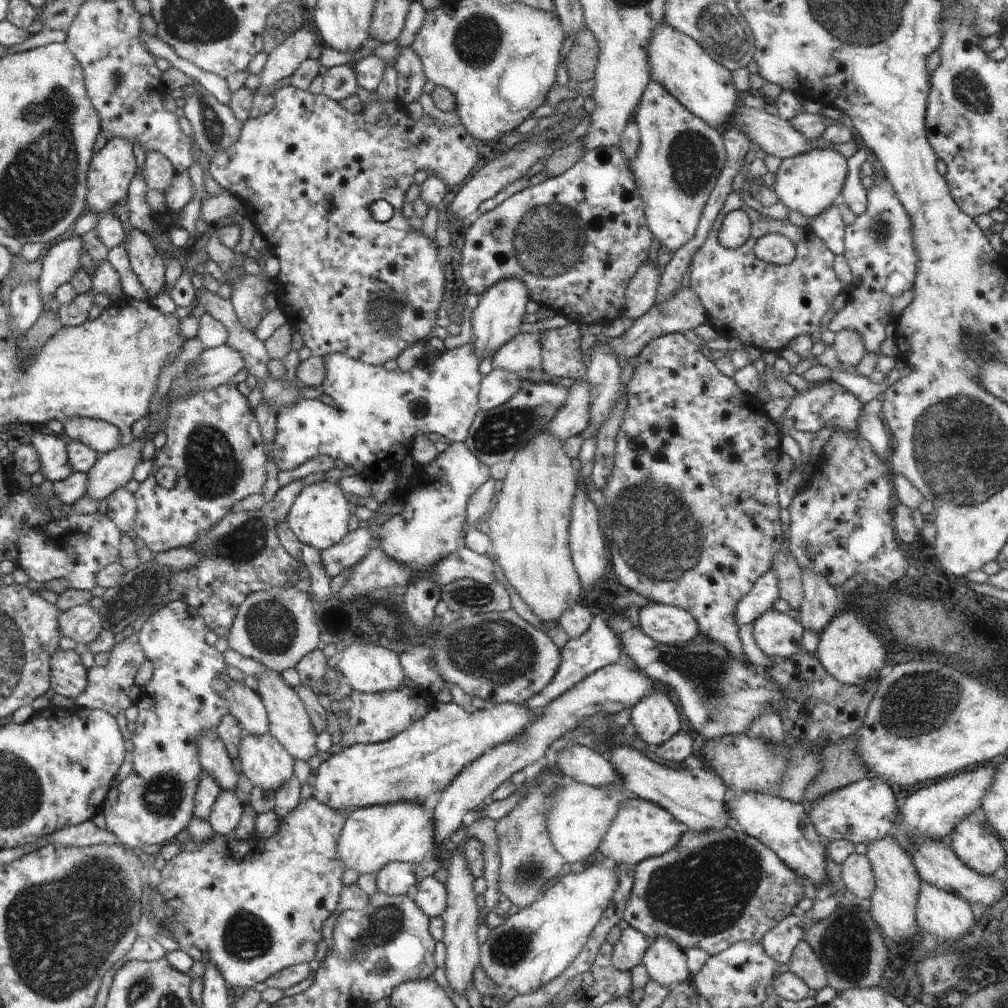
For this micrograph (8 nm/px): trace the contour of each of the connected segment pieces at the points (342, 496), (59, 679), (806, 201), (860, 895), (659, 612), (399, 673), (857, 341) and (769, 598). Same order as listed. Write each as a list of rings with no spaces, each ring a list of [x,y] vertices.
[[[314,482],[310,486],[305,486],[298,494],[289,511],[286,512],[286,521],[301,544],[312,546],[318,551],[326,550],[340,543],[349,533],[351,499],[347,493],[342,491],[338,483]]]
[[[58,648],[54,650],[49,661],[50,668],[50,688],[56,694],[64,698],[76,698],[84,692],[88,686],[88,669],[84,666],[79,654],[79,650],[66,651]]]
[[[834,148],[811,150],[782,160],[782,164],[774,174],[776,176],[774,192],[776,192],[778,202],[785,205],[790,213],[796,210],[814,219],[814,216],[818,216],[820,212],[833,206],[835,199],[841,198],[847,175],[847,159],[840,152]]]
[[[854,853],[841,866],[840,874],[846,889],[855,898],[868,902],[876,888],[876,878],[868,858]]]
[[[652,602],[644,606],[638,620],[642,634],[666,646],[686,644],[700,633],[692,614],[668,604]]]
[[[354,642],[339,654],[338,667],[339,673],[343,676],[344,682],[353,691],[370,694],[388,694],[400,690],[404,686],[406,678],[404,670],[400,665],[398,654],[389,645],[366,644],[366,642]]]
[[[848,328],[836,333],[833,349],[836,351],[836,358],[842,364],[842,370],[845,372],[856,371],[857,364],[866,354],[860,334],[856,330],[848,330]]]
[[[771,567],[754,584],[752,590],[736,602],[736,610],[734,610],[736,626],[756,622],[764,612],[775,608],[779,599],[778,580]]]

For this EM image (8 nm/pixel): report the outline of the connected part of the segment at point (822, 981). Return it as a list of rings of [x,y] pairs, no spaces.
[[[803,941],[794,948],[790,958],[789,971],[798,976],[812,993],[817,993],[826,986],[829,986],[829,976],[812,948]]]

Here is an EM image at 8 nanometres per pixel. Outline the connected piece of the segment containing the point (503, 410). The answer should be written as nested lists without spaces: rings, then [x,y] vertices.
[[[551,383],[525,384],[508,402],[492,410],[481,411],[468,430],[468,438],[464,444],[476,456],[482,465],[490,468],[494,464],[506,463],[508,466],[514,461],[516,454],[532,438],[548,427],[558,410],[562,410],[570,394],[569,388]]]

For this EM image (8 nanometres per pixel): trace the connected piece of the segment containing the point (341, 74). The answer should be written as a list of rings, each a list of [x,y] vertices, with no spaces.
[[[348,64],[329,68],[323,78],[322,94],[328,96],[328,98],[340,102],[344,98],[357,96],[359,85],[356,81],[356,74],[354,74],[354,70]]]

